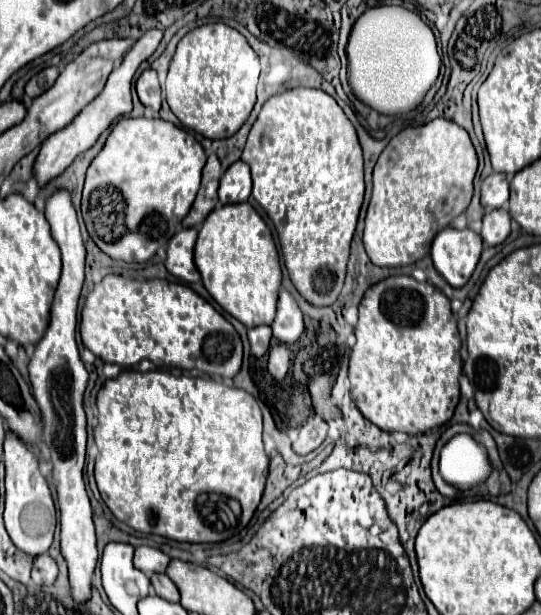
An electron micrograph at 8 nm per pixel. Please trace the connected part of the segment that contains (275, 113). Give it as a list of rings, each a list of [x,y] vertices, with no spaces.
[[[296,87],[264,103],[242,161],[252,171],[252,197],[274,221],[292,283],[308,303],[332,305],[344,285],[350,241],[364,201],[362,149],[354,125],[322,89]]]

